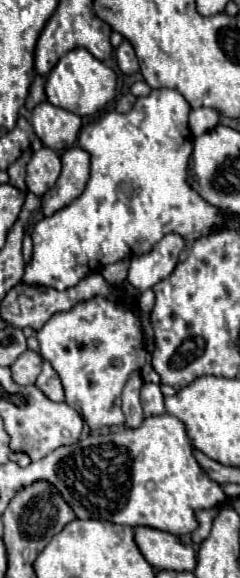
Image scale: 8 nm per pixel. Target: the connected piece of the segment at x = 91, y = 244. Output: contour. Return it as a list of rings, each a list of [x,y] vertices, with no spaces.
[[[153,89],[147,97],[137,97],[131,111],[111,111],[103,119],[81,129],[77,145],[85,147],[91,157],[89,183],[71,205],[57,211],[53,217],[41,219],[33,227],[33,255],[25,265],[23,283],[63,291],[77,285],[85,275],[99,273],[115,261],[129,259],[131,255],[143,255],[149,247],[153,247],[153,243],[157,243],[157,239],[161,239],[161,235],[167,235],[169,231],[185,235],[185,239],[189,239],[187,245],[211,231],[213,223],[217,223],[217,211],[213,211],[213,207],[209,207],[209,203],[205,203],[199,195],[193,195],[187,183],[187,165],[193,147],[187,125],[189,111],[191,107],[179,91]]]

